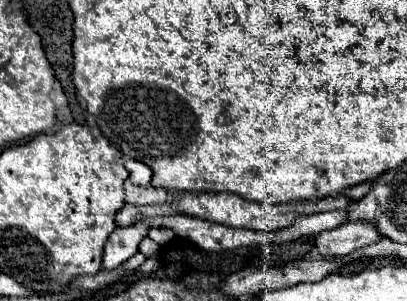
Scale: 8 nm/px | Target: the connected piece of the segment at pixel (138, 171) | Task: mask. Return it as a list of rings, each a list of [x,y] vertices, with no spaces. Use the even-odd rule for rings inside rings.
[[[124,158],[124,166],[126,170],[130,172],[130,182],[136,184],[136,186],[148,186],[150,180],[152,180],[152,170],[138,162],[138,160],[132,160],[132,158]]]

